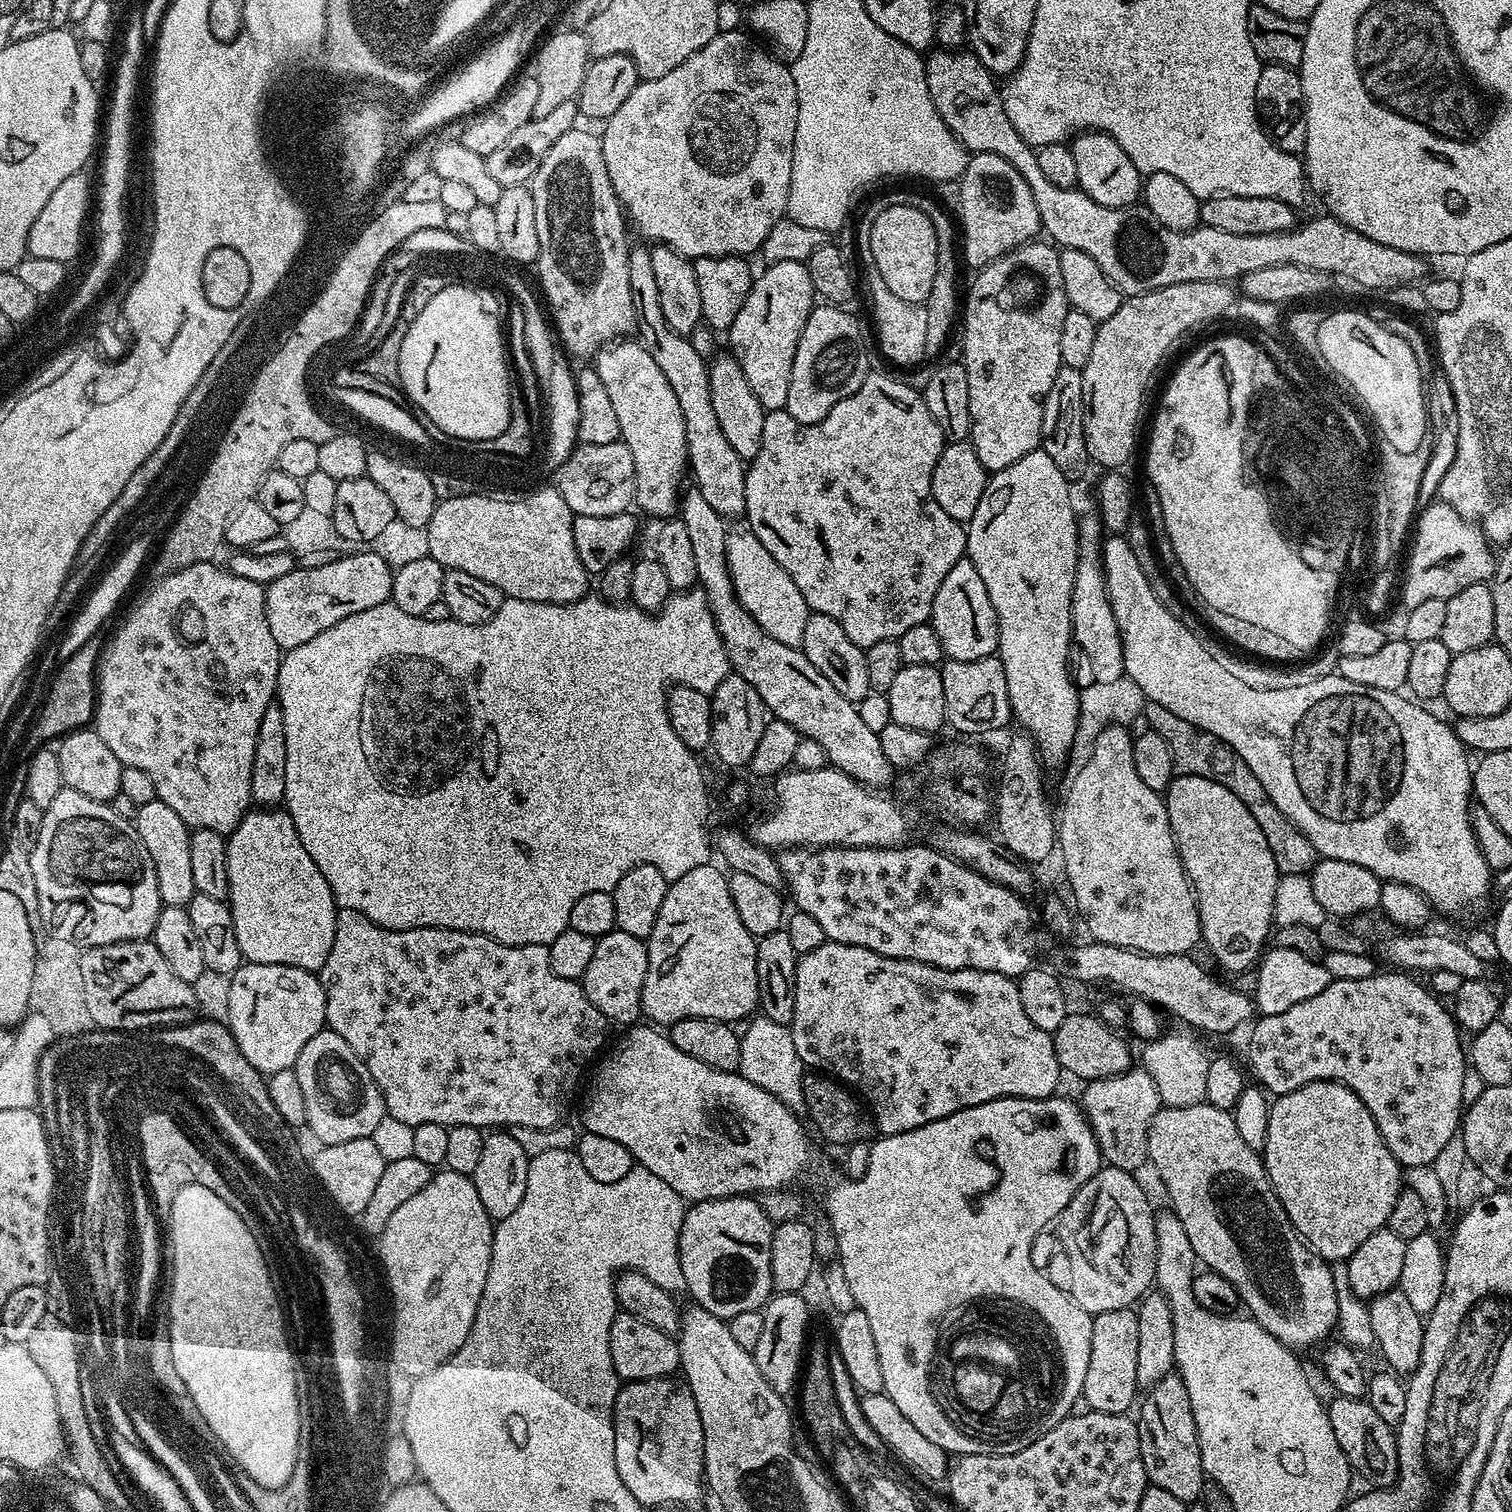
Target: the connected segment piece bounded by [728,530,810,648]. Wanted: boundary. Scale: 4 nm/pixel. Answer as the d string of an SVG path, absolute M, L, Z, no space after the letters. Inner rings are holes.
M751 530L743 531L733 531L728 537L728 569L736 587L736 596L770 638L791 648L799 648L810 615L806 598L802 598L802 590L794 586L794 578L774 562L770 550L758 542Z

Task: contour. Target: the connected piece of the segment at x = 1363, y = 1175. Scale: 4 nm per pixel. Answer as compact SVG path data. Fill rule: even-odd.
M1337 1080L1310 1082L1298 1090L1290 1090L1290 1094L1275 1097L1271 1101L1271 1106L1270 1126L1266 1130L1266 1146L1262 1153L1262 1159L1266 1174L1272 1183L1274 1194L1278 1194L1278 1198L1286 1210L1290 1222L1295 1226L1297 1234L1304 1239L1304 1243L1317 1256L1321 1256L1323 1260L1329 1262L1347 1262L1354 1254L1354 1250L1358 1250L1358 1246L1362 1246L1362 1242L1366 1242L1366 1238L1370 1238L1370 1234L1374 1234L1387 1225L1390 1214L1394 1210L1394 1202L1398 1202L1402 1191L1402 1185L1400 1185L1402 1166L1394 1158L1394 1154L1390 1154L1390 1150L1370 1114L1370 1110L1366 1110L1366 1102L1362 1102L1362 1098L1358 1098L1358 1094L1354 1094L1354 1090L1338 1083Z

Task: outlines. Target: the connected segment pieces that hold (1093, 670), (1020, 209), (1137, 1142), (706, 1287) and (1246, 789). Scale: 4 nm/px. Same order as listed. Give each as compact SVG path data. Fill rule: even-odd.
M1081 515L1076 530L1080 557L1074 574L1072 591L1072 646L1068 650L1070 675L1077 689L1093 685L1114 683L1124 676L1124 655L1122 654L1122 634L1110 606L1108 587L1104 577L1104 558L1102 555L1102 537L1104 525L1099 515Z
M975 153L969 159L964 175L958 181L960 185L960 203L958 224L962 229L962 260L979 270L994 262L1007 252L1013 252L1018 246L1035 241L1041 235L1040 215L1026 186L1026 178L998 154Z
M1133 1066L1117 1076L1087 1081L1083 1087L1078 1103L1098 1142L1101 1157L1113 1168L1135 1173L1148 1160L1150 1118L1162 1107L1154 1078L1143 1067Z
M727 1196L717 1200L697 1200L684 1213L682 1222L682 1234L680 1235L680 1261L682 1262L682 1276L686 1278L687 1295L692 1295L697 1305L705 1308L710 1314L714 1314L720 1320L734 1318L734 1314L742 1314L746 1310L761 1310L772 1299L774 1289L772 1286L772 1230L774 1221L769 1218L759 1199L747 1196Z
M1146 703L1142 720L1148 723L1145 725L1151 731L1162 734L1162 738L1166 738L1166 746L1170 746L1170 758L1174 758L1175 775L1210 778L1226 786L1226 790L1238 794L1238 798L1246 802L1246 810L1254 814L1254 822L1258 822L1262 834L1266 834L1266 842L1270 842L1270 854L1274 854L1276 869L1279 870L1281 876L1286 874L1306 876L1311 873L1317 862L1318 853L1310 842L1310 838L1306 838L1306 834L1298 831L1290 822L1290 818L1286 818L1286 814L1282 814L1282 810L1278 810L1278 806L1270 802L1266 790L1262 790L1262 782L1254 778L1254 770L1246 766L1244 759L1236 751L1226 746L1226 742L1222 742L1214 734L1195 728L1190 722L1178 718L1178 714L1170 714L1166 706Z

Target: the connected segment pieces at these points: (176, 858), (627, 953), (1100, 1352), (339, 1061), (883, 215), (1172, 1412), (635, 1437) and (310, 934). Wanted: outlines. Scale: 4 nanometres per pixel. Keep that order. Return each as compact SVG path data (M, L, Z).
M154 799L140 805L134 821L136 832L142 838L150 858L154 858L154 870L158 874L158 894L164 906L185 907L196 895L192 867L190 867L190 829L187 824L166 806L166 802Z
M619 930L607 932L596 940L594 958L590 958L590 966L586 966L586 974L582 987L586 998L598 1006L598 1010L613 1025L632 1026L641 1019L642 986L648 973L647 943L634 934L626 934Z
M1132 1308L1122 1310L1106 1310L1102 1314L1092 1316L1090 1330L1090 1366L1086 1366L1086 1382L1083 1396L1090 1402L1093 1412L1102 1414L1125 1415L1128 1407L1138 1400L1138 1318Z
M330 1030L314 1034L306 1046L302 1046L302 1054L296 1059L298 1082L302 1086L302 1094L306 1097L306 1128L323 1137L328 1144L350 1142L354 1138L371 1137L373 1130L386 1115L384 1099L370 1078L370 1070L346 1046L343 1038L338 1038Z
M884 206L882 210L872 220L872 225L868 228L868 240L866 246L870 254L874 254L874 263L886 281L886 286L890 286L897 298L902 298L902 302L914 302L915 304L927 304L930 298L930 289L934 287L934 274L938 270L938 234L934 230L934 222L922 214L914 206Z
M1180 1375L1163 1376L1153 1388L1149 1388L1143 1393L1138 1404L1139 1408L1138 1423L1140 1425L1142 1462L1146 1466L1149 1485L1174 1494L1174 1498L1178 1498L1183 1504L1191 1505L1192 1500L1199 1501L1203 1494L1206 1473L1202 1466L1202 1454L1198 1446L1198 1430L1194 1426L1194 1410L1190 1410L1190 1394L1186 1394L1186 1386Z
M676 1378L625 1383L616 1396L612 1421L618 1478L641 1506L685 1504L696 1508L703 1502L706 1481L702 1418L698 1418L698 1402L694 1402L687 1384Z
M263 806L257 807L255 810L249 810L242 818L242 822L238 822L238 826L227 837L227 841L227 903L231 907L232 917L234 918L234 934L238 934L238 950L242 950L244 960L257 964L285 964L286 966L298 966L307 972L319 973L321 966L324 965L326 958L330 954L330 946L334 946L334 930L336 929L336 914L338 909L334 902L334 894L330 890L330 882L326 882L326 878L322 878L322 870L318 870L314 858L310 858L310 854L306 854L306 846L302 846L302 842L298 838L298 830L294 830L294 822L290 818L290 814L287 810L273 810Z

